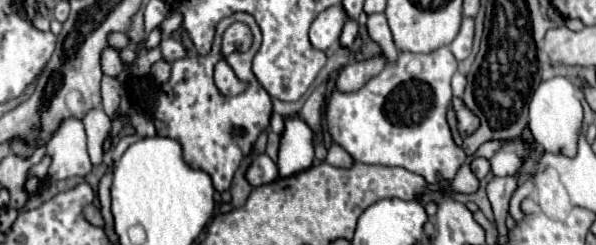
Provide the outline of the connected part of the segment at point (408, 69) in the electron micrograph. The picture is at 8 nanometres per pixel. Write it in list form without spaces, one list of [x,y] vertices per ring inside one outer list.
[[[441,47],[433,53],[419,55],[409,51],[399,51],[397,61],[387,63],[385,69],[369,79],[361,89],[343,93],[333,87],[331,97],[323,101],[321,119],[323,131],[313,133],[313,145],[321,143],[325,137],[325,127],[333,143],[341,145],[355,161],[367,165],[389,165],[389,167],[403,167],[421,175],[429,185],[437,185],[439,181],[449,181],[455,177],[457,169],[465,161],[465,151],[455,145],[449,123],[447,123],[447,109],[451,105],[451,77],[457,71],[457,59],[447,47]]]

